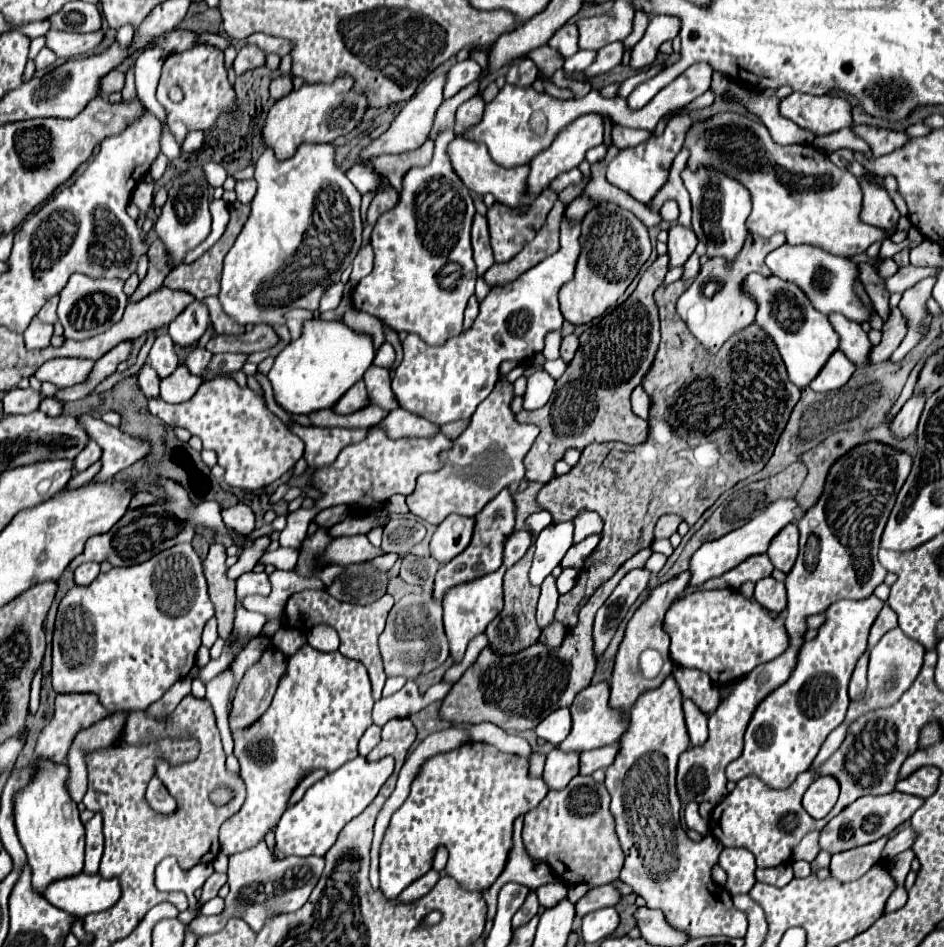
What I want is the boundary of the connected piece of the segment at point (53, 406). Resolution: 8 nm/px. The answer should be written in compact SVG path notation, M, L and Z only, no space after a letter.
M43 398L41 400L41 404L39 404L39 410L41 412L45 412L45 414L49 414L49 416L61 416L61 412L63 412L63 400L57 400L57 398Z

